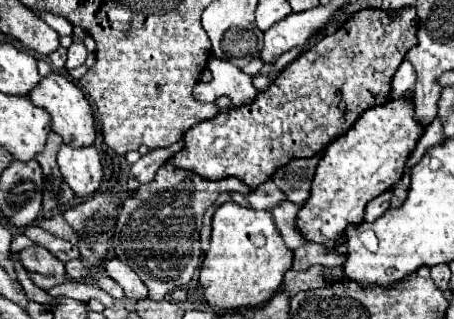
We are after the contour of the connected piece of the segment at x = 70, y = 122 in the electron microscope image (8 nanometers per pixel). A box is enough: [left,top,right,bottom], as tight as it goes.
[29,73,97,147]

